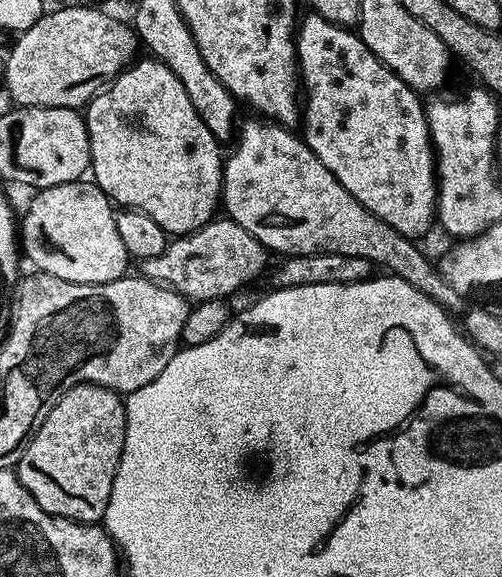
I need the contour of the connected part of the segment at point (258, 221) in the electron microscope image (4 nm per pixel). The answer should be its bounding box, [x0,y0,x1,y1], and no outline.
[222,117,464,309]

